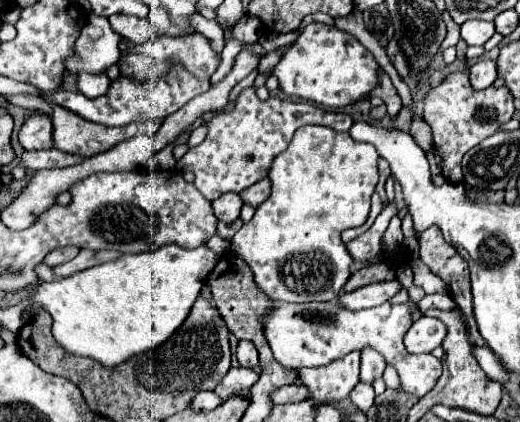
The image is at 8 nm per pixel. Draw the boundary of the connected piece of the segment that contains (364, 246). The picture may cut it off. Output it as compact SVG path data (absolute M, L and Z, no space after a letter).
M391 201L391 203L383 209L383 213L375 219L375 223L371 225L369 231L365 231L365 233L359 235L357 239L345 243L347 251L351 253L351 257L353 257L357 263L367 263L369 259L373 259L373 257L381 251L381 237L383 237L383 233L385 233L385 229L387 229L387 225L389 225L389 221L391 221L393 215L397 215L397 207L395 207L395 203Z

